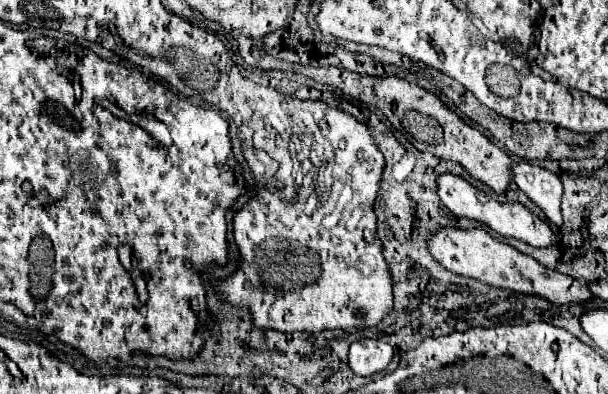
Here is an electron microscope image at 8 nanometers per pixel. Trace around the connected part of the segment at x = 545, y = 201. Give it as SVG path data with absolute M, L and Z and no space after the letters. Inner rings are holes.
M520 162L512 166L514 182L518 188L544 212L544 216L554 224L562 226L560 200L562 200L562 182L554 172L548 172L540 166Z

